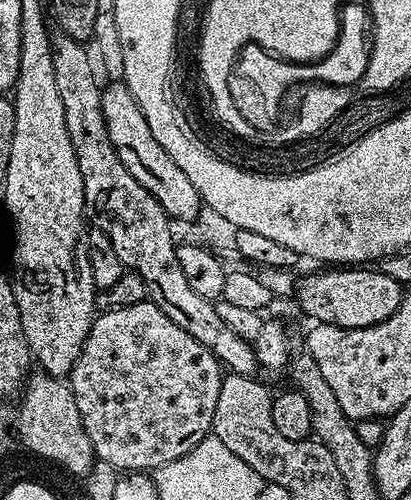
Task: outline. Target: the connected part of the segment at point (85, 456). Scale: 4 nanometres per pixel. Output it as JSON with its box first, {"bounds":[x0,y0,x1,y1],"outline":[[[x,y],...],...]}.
{"bounds":[19,378,96,477],"outline":[[[62,378],[53,383],[51,379],[35,379],[21,410],[23,418],[19,425],[24,443],[31,443],[31,449],[40,451],[40,457],[47,458],[51,465],[70,467],[71,477],[87,477],[91,473],[96,462],[95,450],[83,428],[81,413],[77,413],[77,401]]]}

